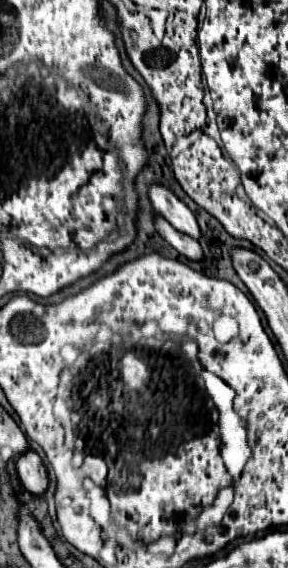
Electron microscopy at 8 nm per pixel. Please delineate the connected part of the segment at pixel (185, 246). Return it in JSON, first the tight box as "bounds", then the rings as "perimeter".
{"bounds":[155,218,205,262],"perimeter":[[[157,218],[155,220],[155,226],[157,226],[157,232],[173,246],[179,250],[179,254],[183,254],[185,258],[193,260],[193,262],[203,262],[205,260],[205,254],[203,254],[203,248],[197,240],[189,238],[187,234],[181,234],[177,232],[169,222],[165,222],[163,218]]]}

